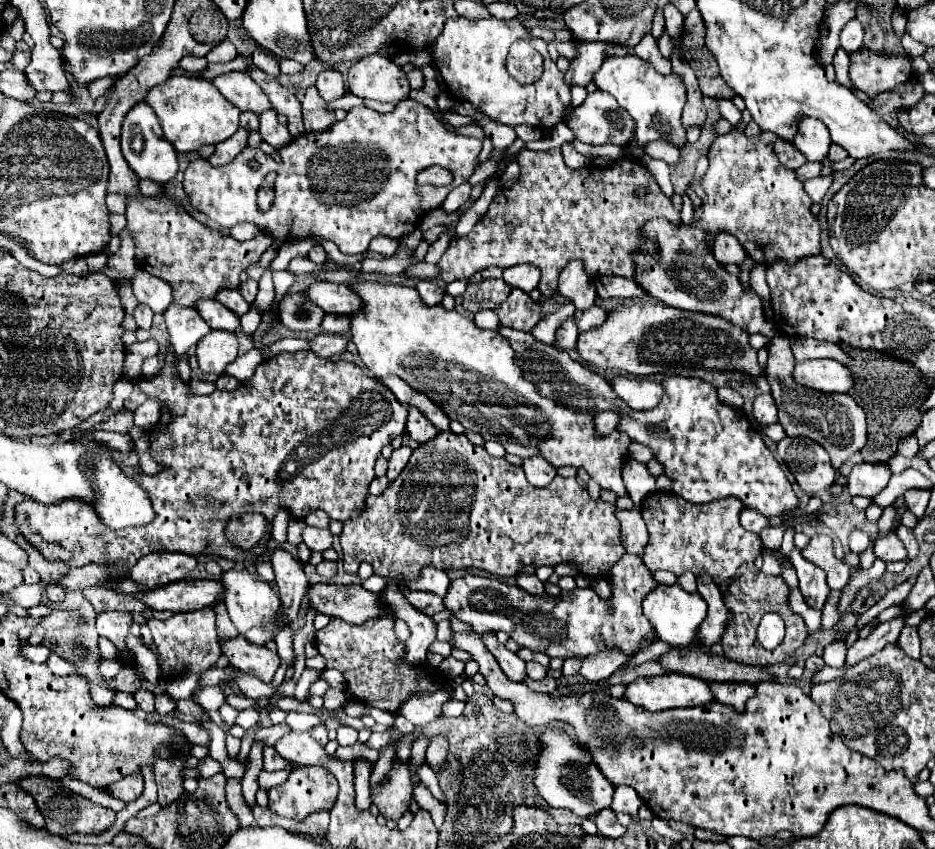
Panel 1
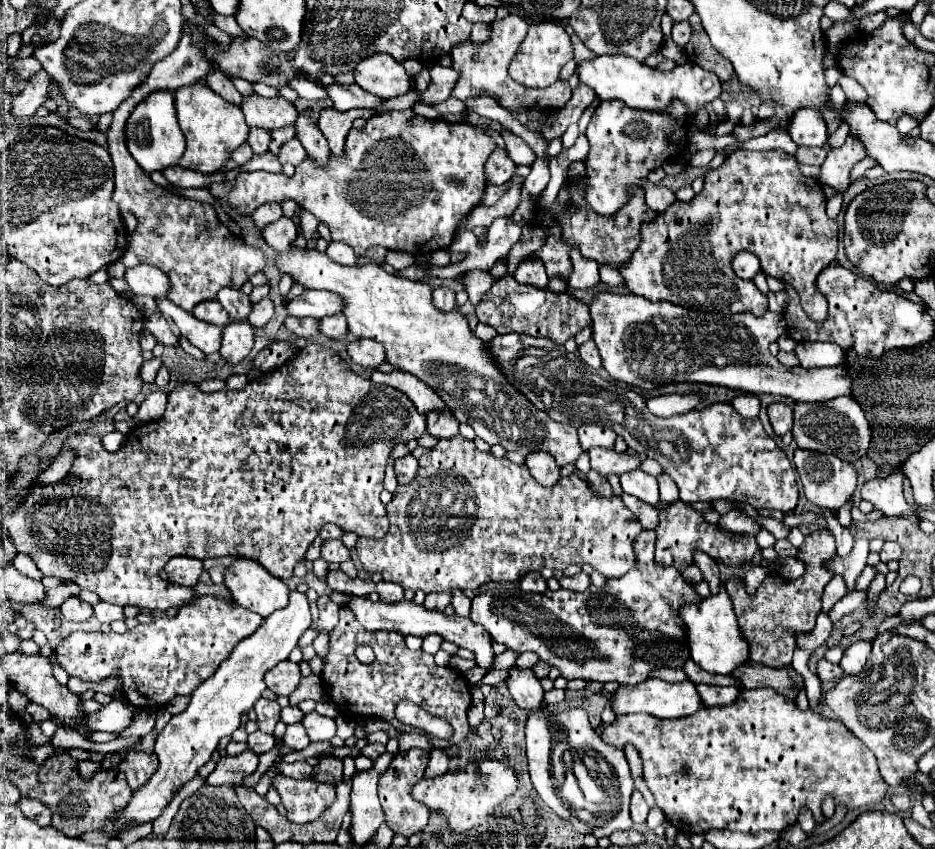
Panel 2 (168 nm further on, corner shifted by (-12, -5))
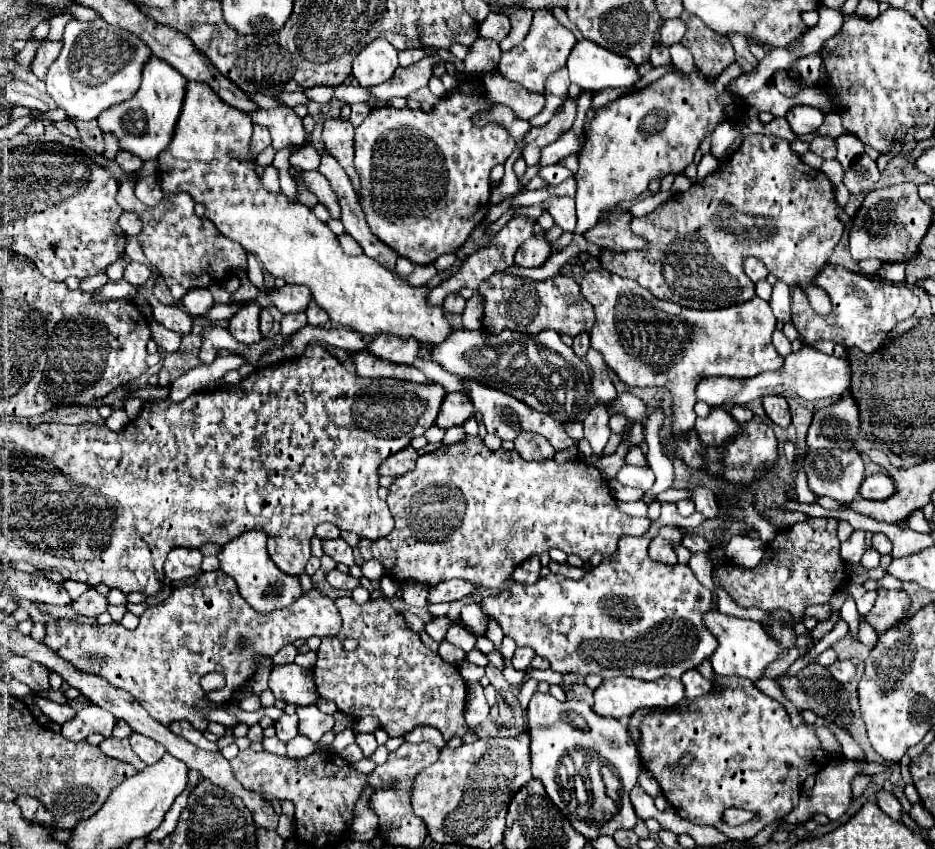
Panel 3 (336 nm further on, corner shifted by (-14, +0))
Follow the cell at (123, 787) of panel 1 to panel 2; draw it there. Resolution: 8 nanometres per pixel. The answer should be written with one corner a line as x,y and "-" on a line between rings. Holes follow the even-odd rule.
130,749
130,751
126,751
124,759
126,761
122,761
118,765
118,769
122,769
126,773
126,779
132,789
138,789
138,785
144,785
146,779
150,779
150,775
158,767
156,753
144,753
144,751

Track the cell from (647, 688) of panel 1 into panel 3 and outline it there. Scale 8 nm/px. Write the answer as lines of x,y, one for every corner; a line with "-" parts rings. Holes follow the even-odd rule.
618,676
612,678
610,682
604,682
598,690
594,690
594,712
600,716
610,716
616,720
628,720
630,714
636,708
646,708
646,706
678,706
686,698
684,694
684,684
678,678
664,676
656,682
644,682
644,680
634,680
628,676

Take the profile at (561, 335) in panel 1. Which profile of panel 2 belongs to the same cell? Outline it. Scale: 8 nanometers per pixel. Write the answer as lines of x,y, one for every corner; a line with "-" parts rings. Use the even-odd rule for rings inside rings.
590,339
590,341
586,341
586,345
578,347
578,353
580,353
580,359
582,359
590,369
598,371
598,369
602,367
600,353
598,353
598,349
596,349
596,345
594,345
594,341
592,341
592,339

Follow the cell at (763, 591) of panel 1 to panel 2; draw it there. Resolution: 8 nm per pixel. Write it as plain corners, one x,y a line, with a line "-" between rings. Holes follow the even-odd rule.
818,529
806,535
798,553
800,553
800,561
806,565
804,575
798,579
784,579
776,573
770,573
760,583
754,595
746,593
746,585
738,577
726,583
726,591
732,599
734,613
738,617
742,635
750,641
750,661
752,663
764,663
774,669
788,667
792,663
796,635
810,633
814,629
816,617
820,613
822,591
826,583
832,579
832,573
826,569
826,561
834,559
836,555
834,535
828,529

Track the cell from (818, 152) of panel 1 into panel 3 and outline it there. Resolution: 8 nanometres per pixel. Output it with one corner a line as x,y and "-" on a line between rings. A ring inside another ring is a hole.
794,106
788,110
786,120
796,136
806,138
818,132
824,122
824,114
814,106

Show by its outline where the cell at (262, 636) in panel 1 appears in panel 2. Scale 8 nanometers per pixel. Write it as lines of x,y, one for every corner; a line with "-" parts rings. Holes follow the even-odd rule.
294,591
290,593
288,607
284,607
282,611
274,611
270,617
264,619
262,629
258,629
258,633
252,633
250,637
242,639
232,649
232,653
228,655
226,661
222,661
218,671
192,693
192,701
188,709
180,715
174,715
170,723
164,727
164,731
158,735
154,745
154,751
160,759
158,769
142,787
138,787
132,793
128,805
116,811
110,821
106,821
106,825
102,827
104,833
120,833
130,823
132,825
152,823
162,815
172,795
184,783
194,779
198,769
210,759
212,751
218,747
220,737
232,735
238,729
240,715
244,711
250,711
256,699
266,689
264,685
266,671
270,671
280,661
288,659
288,655
296,647
302,633
310,627
310,623
312,623
312,617
310,617
308,599
304,593

